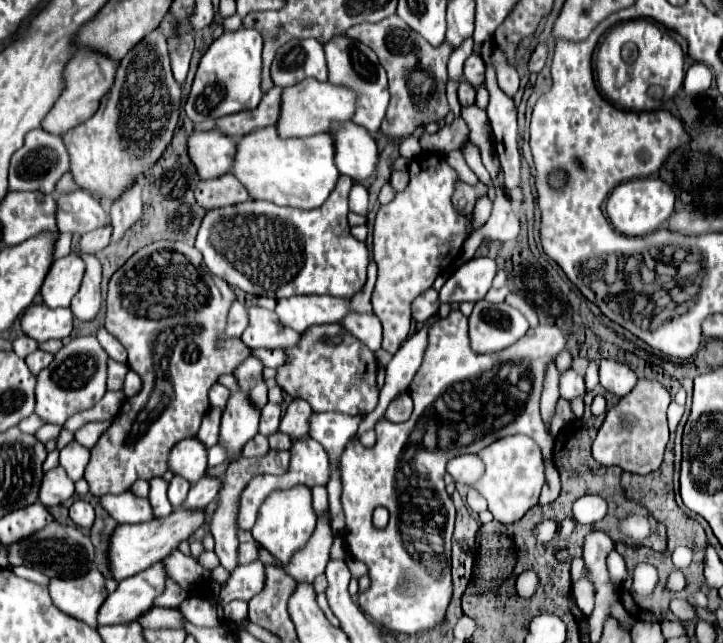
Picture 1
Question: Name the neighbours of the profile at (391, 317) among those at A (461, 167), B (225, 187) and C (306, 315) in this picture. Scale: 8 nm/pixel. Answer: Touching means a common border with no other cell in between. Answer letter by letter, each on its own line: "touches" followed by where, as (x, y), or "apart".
A: touches (450, 166)
B: apart
C: touches (374, 284)

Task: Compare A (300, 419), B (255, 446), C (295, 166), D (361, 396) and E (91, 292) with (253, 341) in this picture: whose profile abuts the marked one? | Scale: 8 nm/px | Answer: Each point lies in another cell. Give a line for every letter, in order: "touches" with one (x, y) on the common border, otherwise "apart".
A: apart
B: apart
C: apart
D: touches (293, 345)
E: apart

